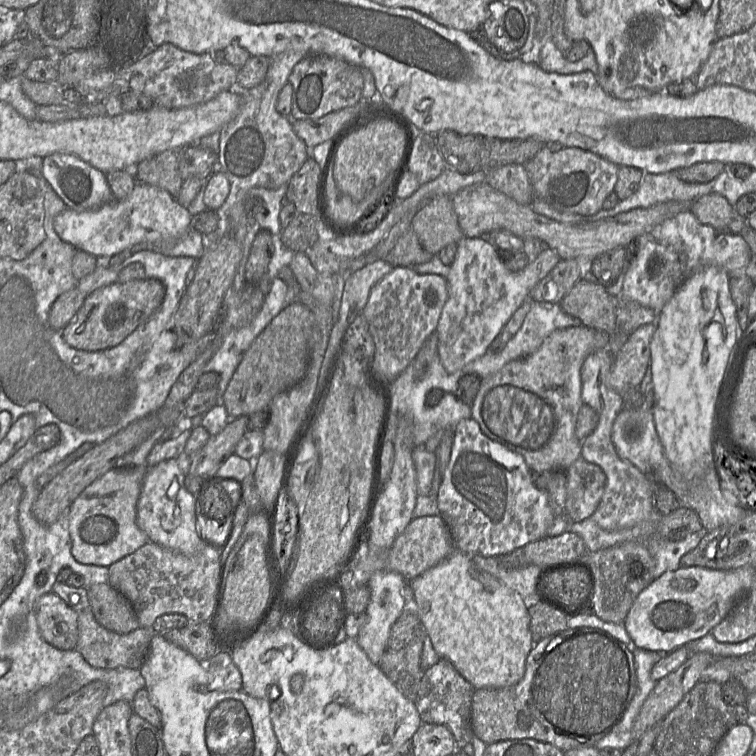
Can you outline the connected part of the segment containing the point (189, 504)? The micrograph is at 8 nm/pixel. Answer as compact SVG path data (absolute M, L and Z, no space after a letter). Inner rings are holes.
M169 459L149 467L142 484L142 490L137 504L136 522L138 527L147 534L150 542L186 555L193 555L204 547L205 540L201 538L197 529L196 496L186 489L185 480L186 475L181 470L177 459Z

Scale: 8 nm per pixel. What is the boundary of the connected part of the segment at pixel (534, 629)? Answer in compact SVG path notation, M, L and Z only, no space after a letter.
M545 600L528 608L530 631L535 643L542 639L569 629L567 622L570 616L564 614L554 604Z

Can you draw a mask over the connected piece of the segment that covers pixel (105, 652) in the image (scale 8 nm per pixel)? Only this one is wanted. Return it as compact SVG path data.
M56 582L52 591L61 597L78 614L78 641L76 650L81 653L84 659L95 668L113 669L125 667L140 670L143 665L150 646L152 637L156 634L152 629L140 627L127 634L119 634L103 627L95 618L87 590L84 587L73 587L62 582Z

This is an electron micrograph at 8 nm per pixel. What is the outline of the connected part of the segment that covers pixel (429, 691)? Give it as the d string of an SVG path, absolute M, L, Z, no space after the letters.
M441 658L435 665L423 671L420 688L414 702L423 723L446 726L452 732L458 750L472 742L471 705L475 688L447 659Z

